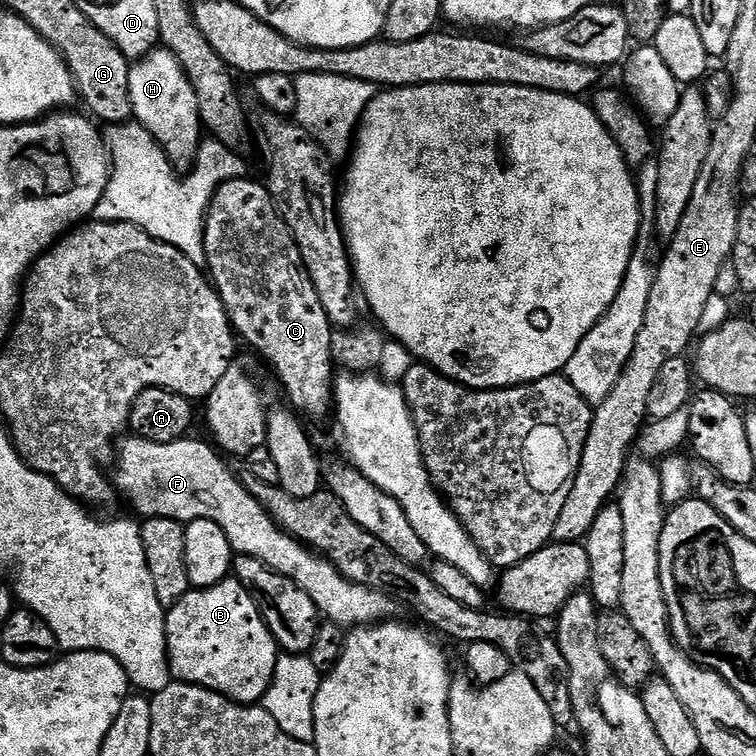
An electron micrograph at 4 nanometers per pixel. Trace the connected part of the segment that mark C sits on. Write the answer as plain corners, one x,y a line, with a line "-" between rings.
241,178
238,180
227,180
214,194
214,198
208,207
208,214
204,217
204,264
207,275
214,285
216,292
220,295
220,300
228,310
228,320
232,324
232,330
241,341
244,340
276,371
276,376
280,379
280,384
284,387
286,395
292,399
291,407
295,409
301,417
313,416
320,420
324,415
331,413
334,408
334,365
332,363
332,351
330,342
334,331
330,318
326,318
326,309
318,299
318,290
314,290
314,282
310,282
310,274
306,274
306,266
298,246
294,242
294,234
290,234
290,226
278,214
274,206
274,198
268,193
267,183
256,180

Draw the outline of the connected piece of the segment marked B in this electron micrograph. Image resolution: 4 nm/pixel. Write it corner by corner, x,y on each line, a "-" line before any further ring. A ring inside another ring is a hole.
236,579
223,580
212,588
188,591
182,602
167,609
164,629
168,639
168,664
172,668
173,677
179,683
209,688
230,698
235,704
256,706
263,701
274,674
278,645
254,598

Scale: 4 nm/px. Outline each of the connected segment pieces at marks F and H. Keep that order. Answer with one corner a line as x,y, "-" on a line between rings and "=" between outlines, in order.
135,434
121,439
118,444
118,455
114,460
114,469
116,468
115,491
119,495
121,492
141,512
141,517
144,518
157,516
158,518
174,518
181,522
209,520
222,526
233,553
258,558
267,568
272,568
278,574
290,578
290,582
294,582
299,588
306,590
306,594
310,594
310,598
316,603
316,609
319,610
325,621
338,624
345,630
351,630
361,626
388,622
395,617
392,615
398,611
398,605
391,596
382,594
368,586
350,582
329,560
313,552
308,545
301,544
288,532
283,532
272,521
272,515
260,505
258,498
254,498
254,494
250,494
250,490
244,488
243,479
239,475
235,476
219,460
221,457
218,455
217,449
211,443
208,443
209,445
203,444
200,440
192,439
185,438
178,442
166,442
165,444
146,442
141,436
=
157,47
149,56
143,56
141,60
135,61
131,65
130,106
132,107
135,123
141,124
158,141
173,168
177,170
191,169
192,165
196,163
196,155
200,153
202,143
202,125
198,114
198,94
194,94
194,86
190,86
190,78
186,78
178,58
174,58
174,54
170,54
167,48

